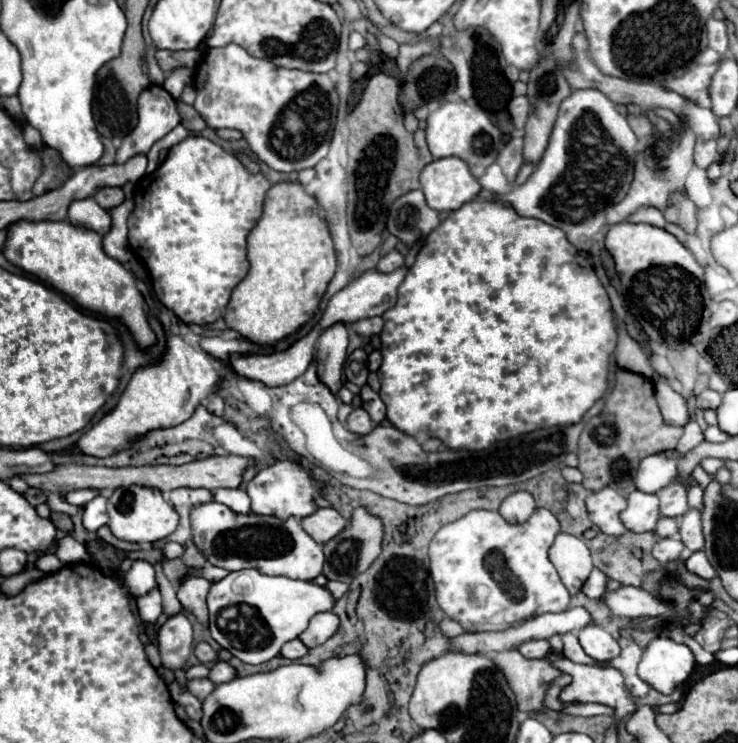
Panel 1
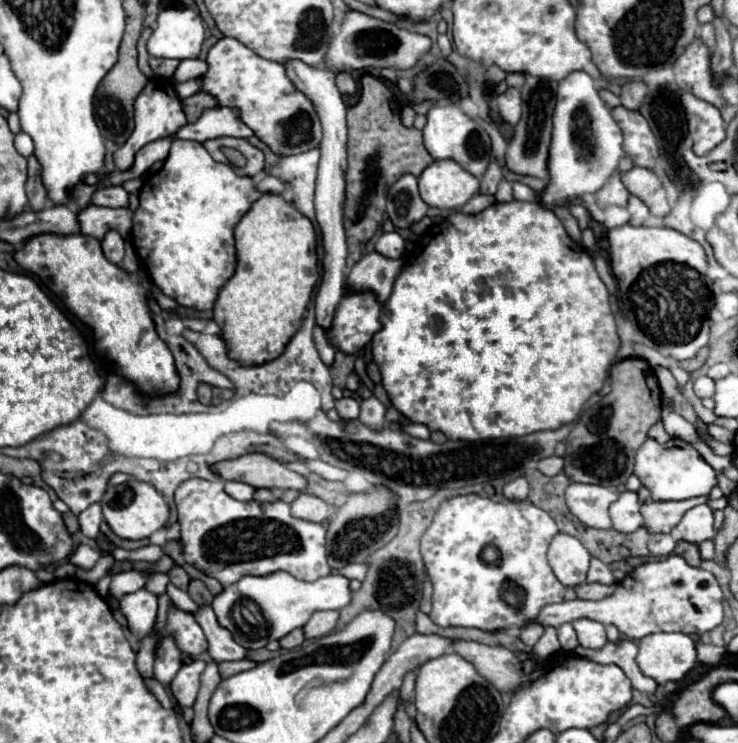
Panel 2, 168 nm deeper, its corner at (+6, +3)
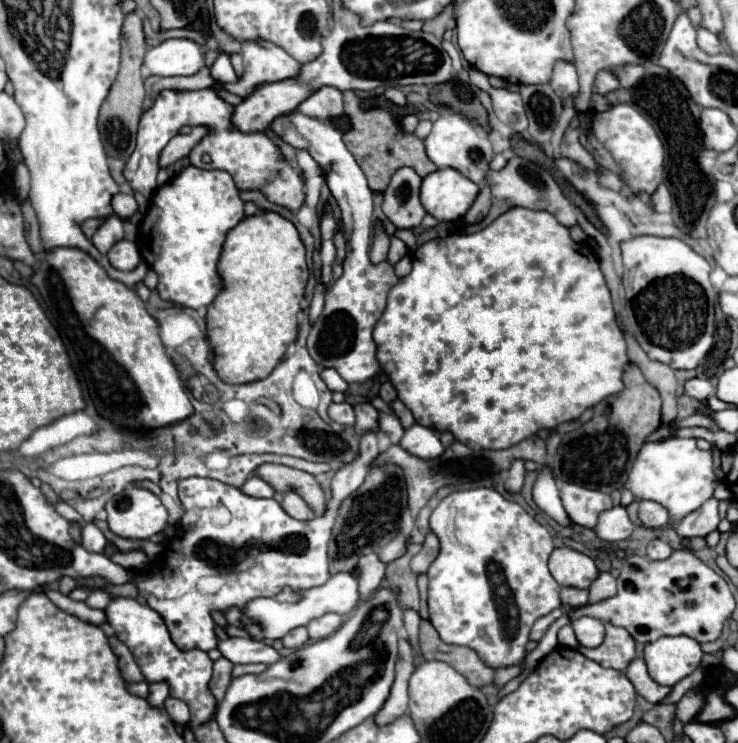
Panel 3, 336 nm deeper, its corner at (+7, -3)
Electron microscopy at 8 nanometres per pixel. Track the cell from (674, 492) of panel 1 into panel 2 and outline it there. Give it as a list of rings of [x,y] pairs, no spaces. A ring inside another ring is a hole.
[[[648,438],[636,454],[633,472],[644,486],[650,488],[650,498],[654,502],[706,496],[710,488],[716,486],[716,472],[704,462],[704,458],[698,454],[698,450],[692,444],[680,438],[672,438],[666,444],[658,444],[656,440]]]

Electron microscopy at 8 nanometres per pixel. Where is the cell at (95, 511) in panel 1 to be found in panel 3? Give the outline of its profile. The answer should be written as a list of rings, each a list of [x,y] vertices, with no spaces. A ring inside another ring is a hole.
[[[87,524],[83,528],[83,548],[89,552],[103,552],[107,546],[107,540],[103,536],[103,532],[95,526],[95,524]]]

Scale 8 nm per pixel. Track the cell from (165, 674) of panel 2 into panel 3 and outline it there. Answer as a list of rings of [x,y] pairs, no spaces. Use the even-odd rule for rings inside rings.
[[[157,682],[157,684],[149,684],[149,698],[147,702],[155,708],[163,708],[163,702],[169,696],[169,686],[167,682]]]

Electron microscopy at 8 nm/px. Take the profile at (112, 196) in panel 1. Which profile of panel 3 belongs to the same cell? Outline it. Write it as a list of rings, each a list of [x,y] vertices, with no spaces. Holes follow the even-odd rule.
[[[117,194],[117,196],[113,196],[111,206],[113,206],[115,214],[121,216],[121,218],[131,218],[137,212],[137,208],[139,208],[131,194]]]

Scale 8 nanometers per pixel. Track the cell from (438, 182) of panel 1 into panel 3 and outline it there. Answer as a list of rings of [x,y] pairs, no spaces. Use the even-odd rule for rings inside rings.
[[[443,168],[423,178],[421,204],[439,222],[455,222],[465,216],[477,194],[475,182],[455,168]]]

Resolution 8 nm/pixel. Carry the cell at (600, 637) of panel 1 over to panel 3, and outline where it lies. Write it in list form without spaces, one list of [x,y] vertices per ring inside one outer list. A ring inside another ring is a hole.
[[[581,616],[581,618],[573,620],[571,626],[575,630],[579,644],[585,648],[597,648],[605,636],[603,622],[597,618],[591,618],[591,616]]]

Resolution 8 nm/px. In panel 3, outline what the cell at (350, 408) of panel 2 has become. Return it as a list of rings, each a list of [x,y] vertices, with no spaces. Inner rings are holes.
[[[343,402],[343,404],[331,404],[329,406],[329,418],[333,420],[333,422],[339,422],[339,424],[343,424],[343,426],[353,426],[355,424],[355,414],[353,414],[353,408],[351,408],[351,404],[347,404],[347,402]]]

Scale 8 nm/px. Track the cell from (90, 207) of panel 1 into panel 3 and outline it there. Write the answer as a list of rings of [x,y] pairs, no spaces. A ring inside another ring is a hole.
[[[107,216],[105,224],[91,238],[91,242],[97,246],[97,250],[101,254],[107,254],[109,248],[119,240],[123,240],[123,226],[121,226],[121,220],[117,216]]]

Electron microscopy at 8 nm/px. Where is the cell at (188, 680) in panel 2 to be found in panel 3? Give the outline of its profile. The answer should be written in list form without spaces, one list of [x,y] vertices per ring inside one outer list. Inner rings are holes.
[[[167,698],[165,700],[165,710],[171,718],[173,724],[179,724],[179,726],[185,726],[189,722],[189,708],[183,700],[177,700],[177,698]]]

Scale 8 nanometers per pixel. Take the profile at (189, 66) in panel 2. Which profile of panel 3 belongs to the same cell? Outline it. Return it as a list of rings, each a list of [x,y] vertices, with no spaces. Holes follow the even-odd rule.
[[[219,54],[219,58],[211,66],[211,72],[213,72],[213,78],[221,80],[221,82],[237,82],[239,80],[239,76],[237,76],[235,68],[231,66],[231,60],[227,58],[227,54]]]

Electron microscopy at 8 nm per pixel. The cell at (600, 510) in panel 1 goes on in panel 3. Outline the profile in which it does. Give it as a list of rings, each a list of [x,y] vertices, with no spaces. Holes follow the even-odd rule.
[[[565,482],[561,488],[563,508],[569,518],[585,528],[593,528],[597,524],[597,516],[609,508],[613,508],[611,496],[599,490],[589,490],[573,482]]]

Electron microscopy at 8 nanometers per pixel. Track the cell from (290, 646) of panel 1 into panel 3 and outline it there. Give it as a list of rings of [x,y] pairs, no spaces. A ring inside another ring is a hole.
[[[301,626],[301,628],[291,630],[291,632],[289,632],[281,642],[283,642],[283,646],[285,646],[285,648],[301,648],[303,644],[307,644],[307,642],[309,642],[307,628],[305,628],[305,626]]]

